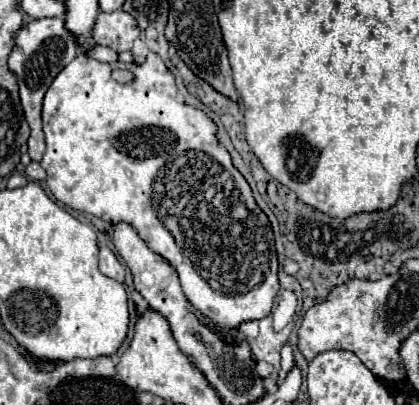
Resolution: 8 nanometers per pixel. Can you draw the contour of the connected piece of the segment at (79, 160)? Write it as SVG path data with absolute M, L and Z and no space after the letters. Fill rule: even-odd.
M84 52L78 54L50 84L50 88L44 96L42 120L44 120L44 134L46 134L46 152L44 152L44 158L40 160L40 164L46 170L46 184L48 184L50 192L54 194L54 198L58 202L62 202L64 206L70 206L78 212L92 214L92 216L96 216L104 222L114 222L114 224L126 222L126 224L130 224L140 234L140 238L148 244L150 250L164 256L176 268L176 272L180 276L182 292L188 298L188 302L198 312L202 312L212 322L216 322L218 326L236 328L246 320L260 320L260 318L266 318L272 312L272 302L274 302L280 286L278 286L278 276L276 276L278 274L278 260L276 260L274 234L272 234L270 220L260 210L260 206L256 204L246 178L234 168L228 150L218 142L216 122L210 116L206 116L200 108L176 102L174 74L168 70L168 66L164 64L164 60L158 54L150 52L146 56L144 64L134 64L134 62L132 64L124 64L124 62L104 64L104 62L98 62L98 60L90 60ZM114 68L130 70L134 74L134 80L128 82L128 84L118 84L110 76L110 72Z

